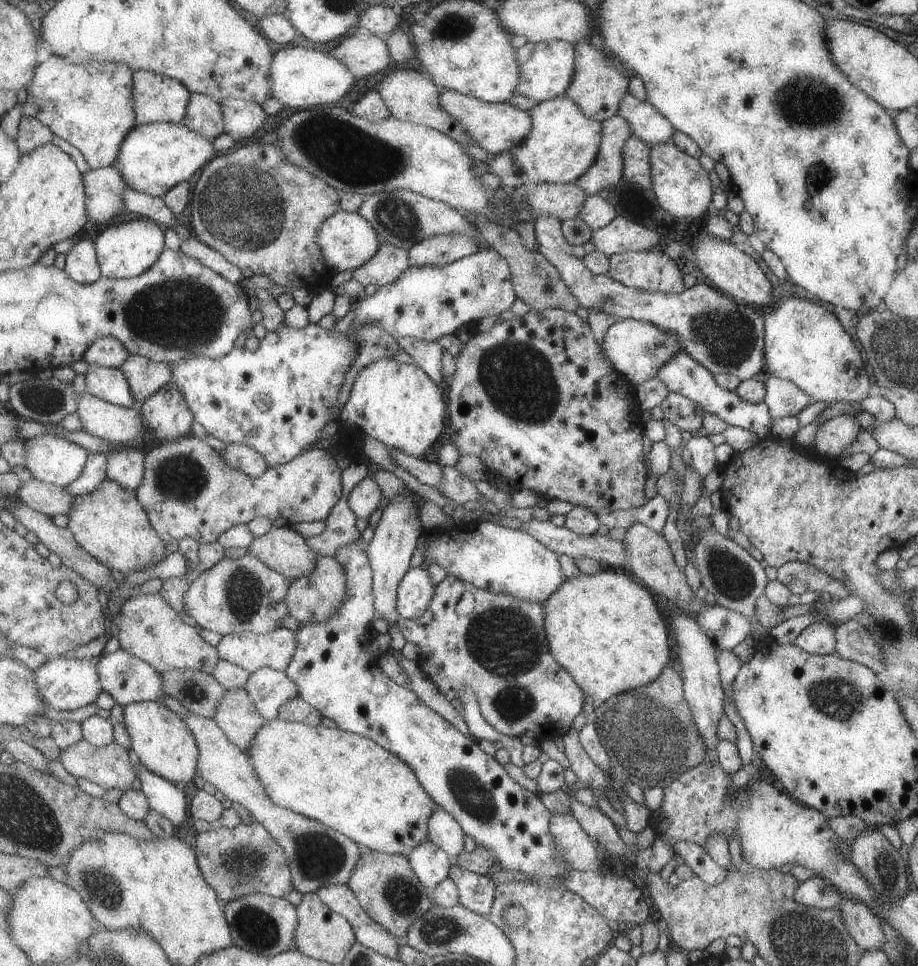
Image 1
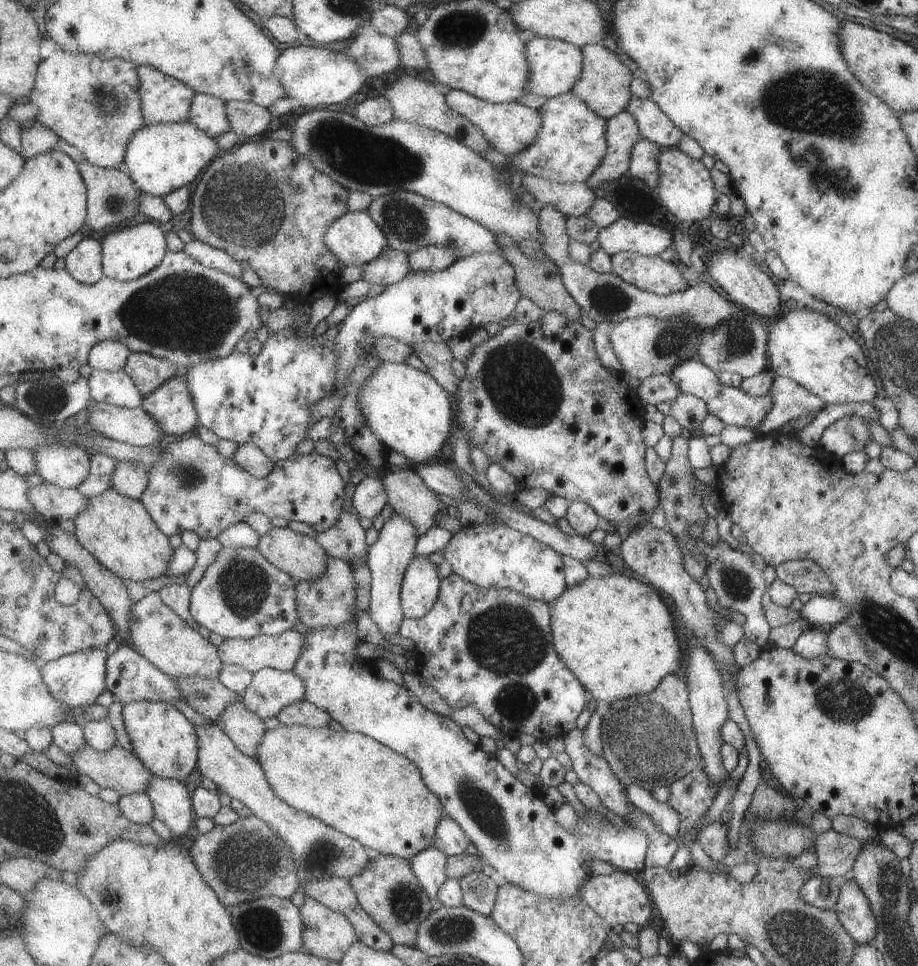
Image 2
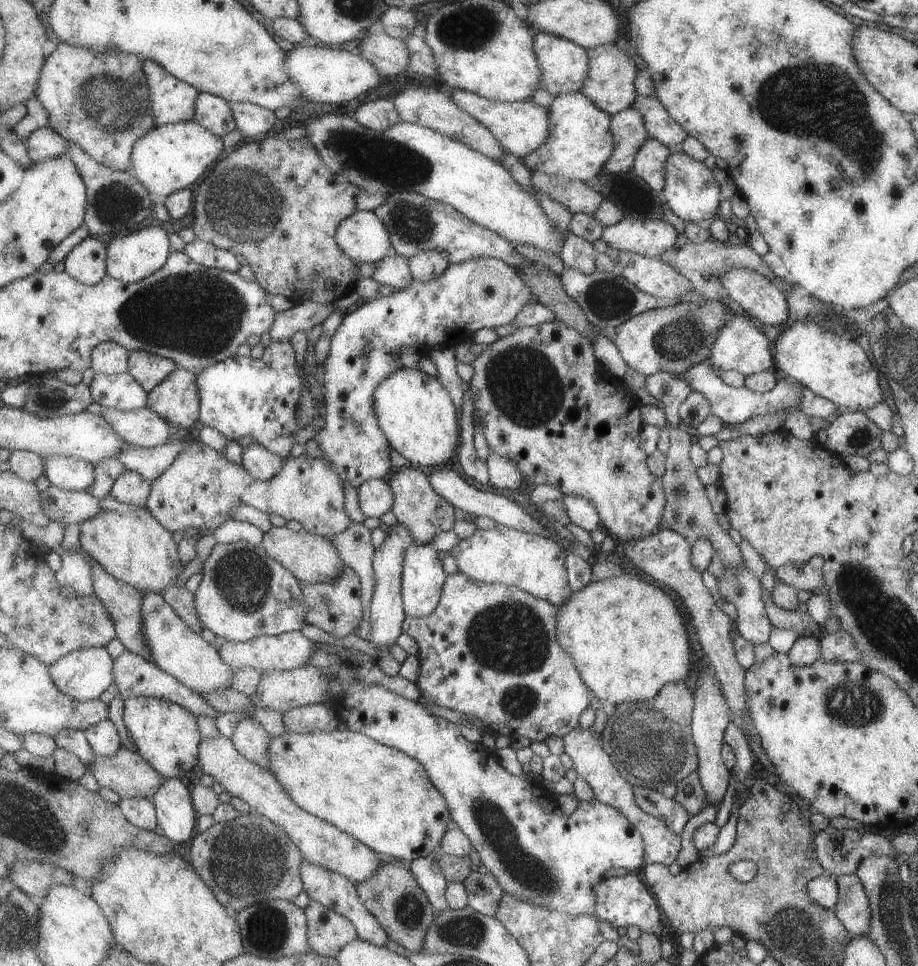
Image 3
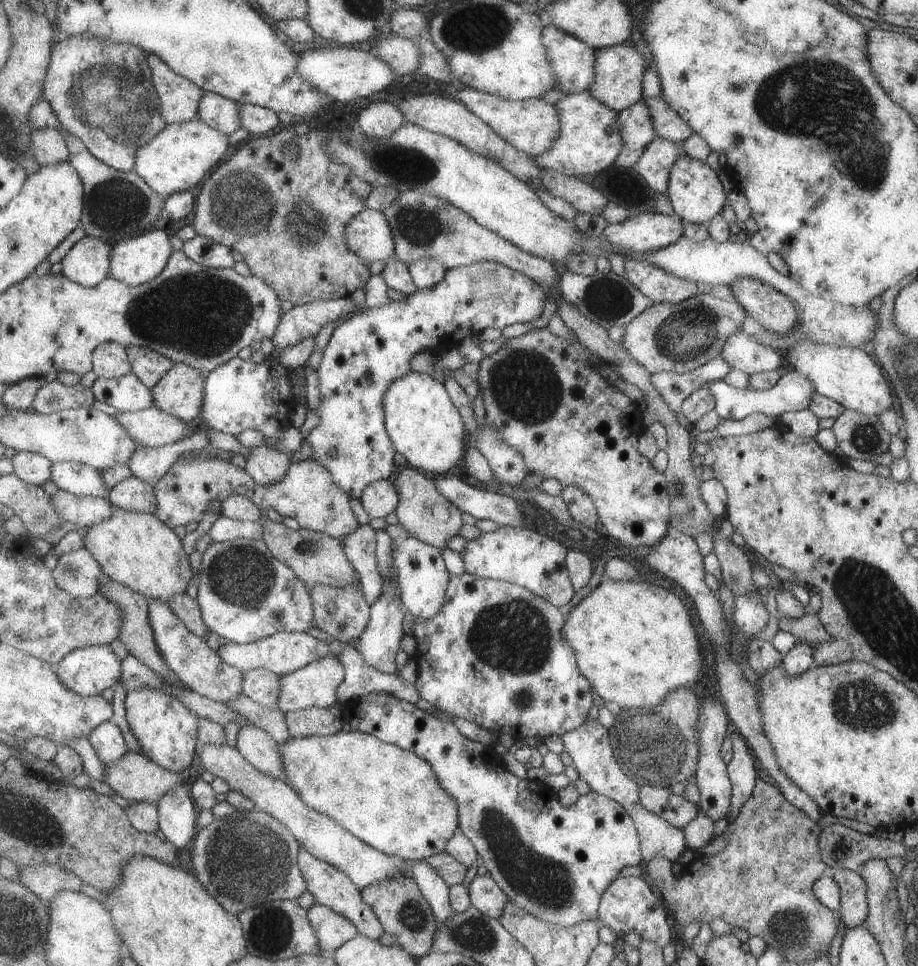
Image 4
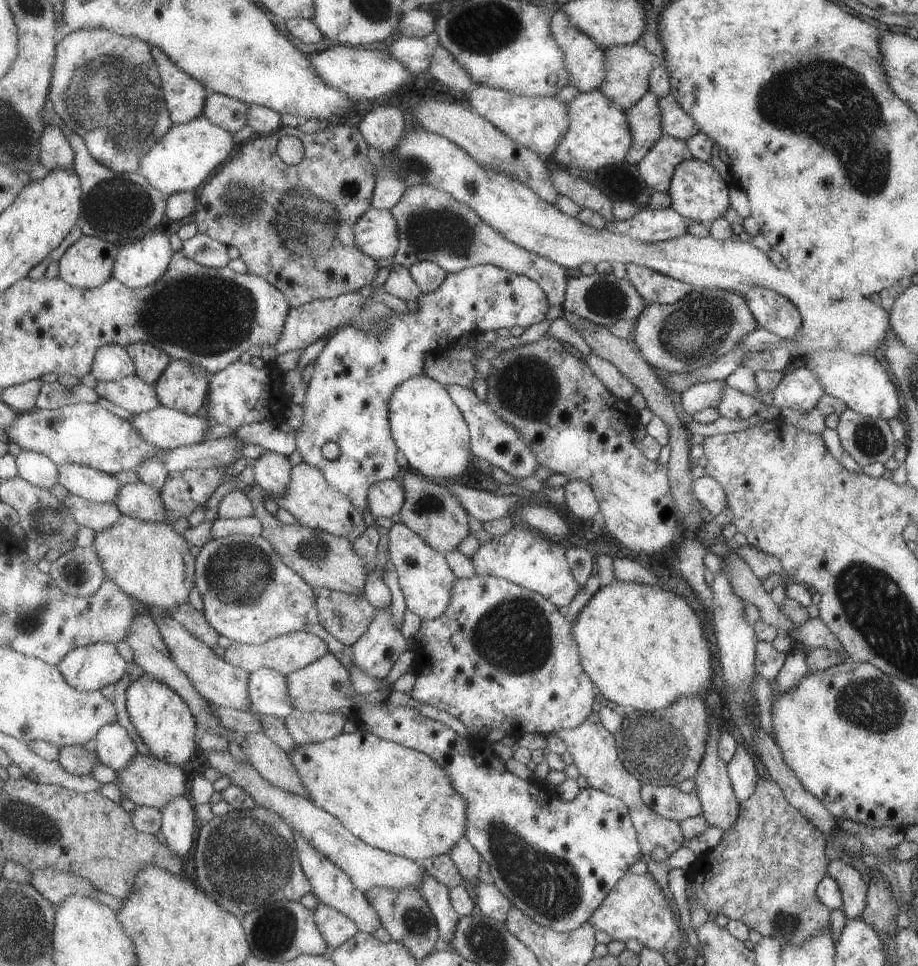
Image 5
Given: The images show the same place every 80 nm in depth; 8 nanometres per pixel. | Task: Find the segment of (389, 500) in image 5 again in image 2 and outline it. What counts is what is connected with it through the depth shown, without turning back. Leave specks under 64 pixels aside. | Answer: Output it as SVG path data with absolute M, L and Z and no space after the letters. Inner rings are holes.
M367 476L355 486L352 504L360 516L375 518L387 502L388 494L381 477Z

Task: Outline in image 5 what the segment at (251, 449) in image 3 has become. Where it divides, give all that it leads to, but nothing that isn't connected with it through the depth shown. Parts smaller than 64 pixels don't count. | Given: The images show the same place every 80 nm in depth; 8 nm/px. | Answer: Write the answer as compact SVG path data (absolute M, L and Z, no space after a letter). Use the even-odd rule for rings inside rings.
M265 451L258 458L248 461L252 467L255 482L262 490L275 495L285 494L289 490L292 479L291 460L283 454Z

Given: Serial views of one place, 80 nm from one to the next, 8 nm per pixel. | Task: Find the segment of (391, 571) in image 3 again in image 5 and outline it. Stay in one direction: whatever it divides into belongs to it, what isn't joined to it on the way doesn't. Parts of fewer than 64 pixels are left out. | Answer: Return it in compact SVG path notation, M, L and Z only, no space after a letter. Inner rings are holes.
M389 607L379 609L375 613L374 621L371 623L367 632L352 645L354 650L355 664L361 670L368 672L371 676L378 679L387 678L391 668L399 660L399 657L405 652L411 650L407 644L407 638L403 636L403 632L393 622L393 612Z

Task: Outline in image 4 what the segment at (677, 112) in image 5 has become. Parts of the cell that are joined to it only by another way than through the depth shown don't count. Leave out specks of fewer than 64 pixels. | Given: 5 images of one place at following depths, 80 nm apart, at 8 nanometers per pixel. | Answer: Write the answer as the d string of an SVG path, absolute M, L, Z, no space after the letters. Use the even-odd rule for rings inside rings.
M644 97L641 100L647 107L657 137L675 143L683 142L693 133L688 127L688 123L682 121L679 115L675 114L661 97Z

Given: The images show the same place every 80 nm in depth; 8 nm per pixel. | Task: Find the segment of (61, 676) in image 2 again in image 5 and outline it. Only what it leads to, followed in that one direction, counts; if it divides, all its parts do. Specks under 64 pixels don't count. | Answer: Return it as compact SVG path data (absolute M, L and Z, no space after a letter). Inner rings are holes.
M95 643L87 646L77 647L73 649L58 665L59 670L62 670L66 681L77 690L80 691L99 691L109 684L117 684L123 678L123 675L128 672L128 662L119 654L115 643Z

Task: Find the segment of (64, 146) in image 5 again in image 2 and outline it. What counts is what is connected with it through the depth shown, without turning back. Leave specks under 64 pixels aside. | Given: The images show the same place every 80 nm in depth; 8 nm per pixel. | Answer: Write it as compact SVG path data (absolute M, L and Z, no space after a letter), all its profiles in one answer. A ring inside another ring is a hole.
M35 121L31 126L21 130L21 150L20 153L30 159L37 154L57 149L60 136L43 123Z

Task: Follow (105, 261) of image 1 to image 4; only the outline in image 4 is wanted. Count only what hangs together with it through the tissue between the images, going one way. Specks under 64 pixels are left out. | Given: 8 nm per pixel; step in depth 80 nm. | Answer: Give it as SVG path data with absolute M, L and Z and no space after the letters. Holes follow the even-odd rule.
M152 229L138 237L123 240L114 247L111 276L128 285L145 284L157 278L166 269L174 251L171 237L165 229Z

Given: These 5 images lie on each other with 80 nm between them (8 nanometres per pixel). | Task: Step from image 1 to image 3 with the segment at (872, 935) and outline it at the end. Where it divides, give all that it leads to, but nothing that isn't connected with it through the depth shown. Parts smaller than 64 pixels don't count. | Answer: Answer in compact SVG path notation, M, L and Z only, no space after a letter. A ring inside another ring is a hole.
M854 873L833 878L838 897L833 912L850 937L867 935L870 927L870 908L861 882Z

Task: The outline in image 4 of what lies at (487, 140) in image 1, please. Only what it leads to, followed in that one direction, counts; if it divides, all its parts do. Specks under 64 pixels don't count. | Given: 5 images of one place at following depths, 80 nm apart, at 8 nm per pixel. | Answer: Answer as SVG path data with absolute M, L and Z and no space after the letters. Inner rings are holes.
M457 87L456 99L464 102L469 110L474 111L476 115L479 115L479 118L482 118L487 124L490 124L493 130L506 139L507 142L510 142L515 148L522 150L532 157L543 154L553 145L555 138L558 137L558 130L560 129L558 111L555 110L553 105L544 102L540 98L512 101L504 99L499 95L492 95L491 93L486 93L477 89Z

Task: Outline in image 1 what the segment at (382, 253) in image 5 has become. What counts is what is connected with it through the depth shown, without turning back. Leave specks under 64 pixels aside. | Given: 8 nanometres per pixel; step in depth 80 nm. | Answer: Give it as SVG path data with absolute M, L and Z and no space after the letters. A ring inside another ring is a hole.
M341 210L322 224L318 234L318 245L322 248L326 265L333 274L339 274L345 270L354 271L370 261L381 249L382 243L375 227L363 218L363 215Z

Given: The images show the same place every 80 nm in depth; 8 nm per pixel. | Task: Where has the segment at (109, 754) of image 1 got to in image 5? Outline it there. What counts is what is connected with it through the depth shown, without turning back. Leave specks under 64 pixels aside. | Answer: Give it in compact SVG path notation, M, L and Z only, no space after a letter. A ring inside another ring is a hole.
M137 753L123 770L117 771L117 774L117 787L137 806L147 805L163 810L171 799L183 796L185 790L187 790L183 768L167 764L155 755L143 756L141 753Z

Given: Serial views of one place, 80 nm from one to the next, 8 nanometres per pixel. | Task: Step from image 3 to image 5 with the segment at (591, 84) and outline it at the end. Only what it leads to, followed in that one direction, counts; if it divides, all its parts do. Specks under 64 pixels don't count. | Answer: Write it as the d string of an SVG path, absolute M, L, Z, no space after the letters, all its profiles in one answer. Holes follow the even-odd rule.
M637 43L609 47L603 50L603 56L605 72L598 89L623 110L628 109L648 91L647 74L657 64L655 58Z

